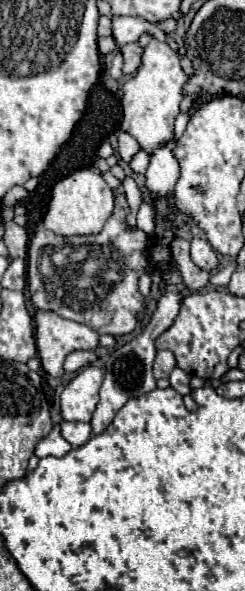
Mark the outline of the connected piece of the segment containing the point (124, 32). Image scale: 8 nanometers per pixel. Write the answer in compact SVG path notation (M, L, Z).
M112 16L112 38L116 44L122 46L122 44L136 42L140 38L140 34L144 34L144 32L150 32L156 40L166 42L166 34L146 20L132 18L132 16Z

